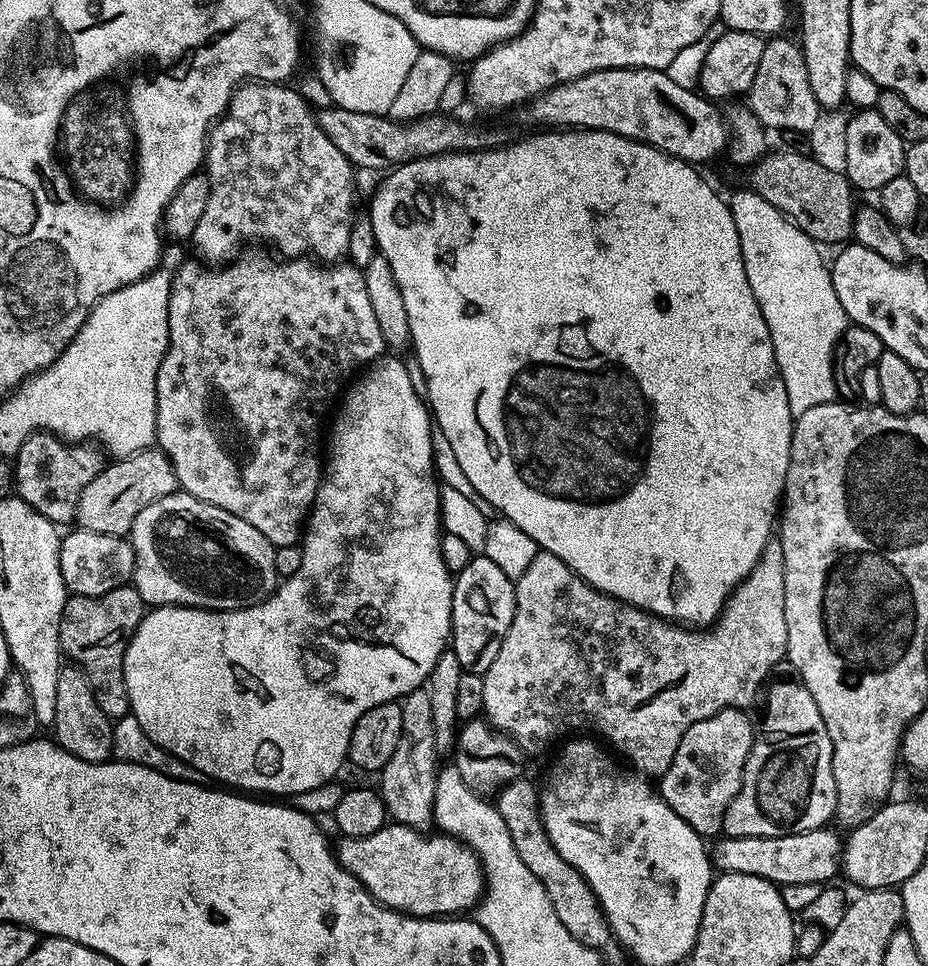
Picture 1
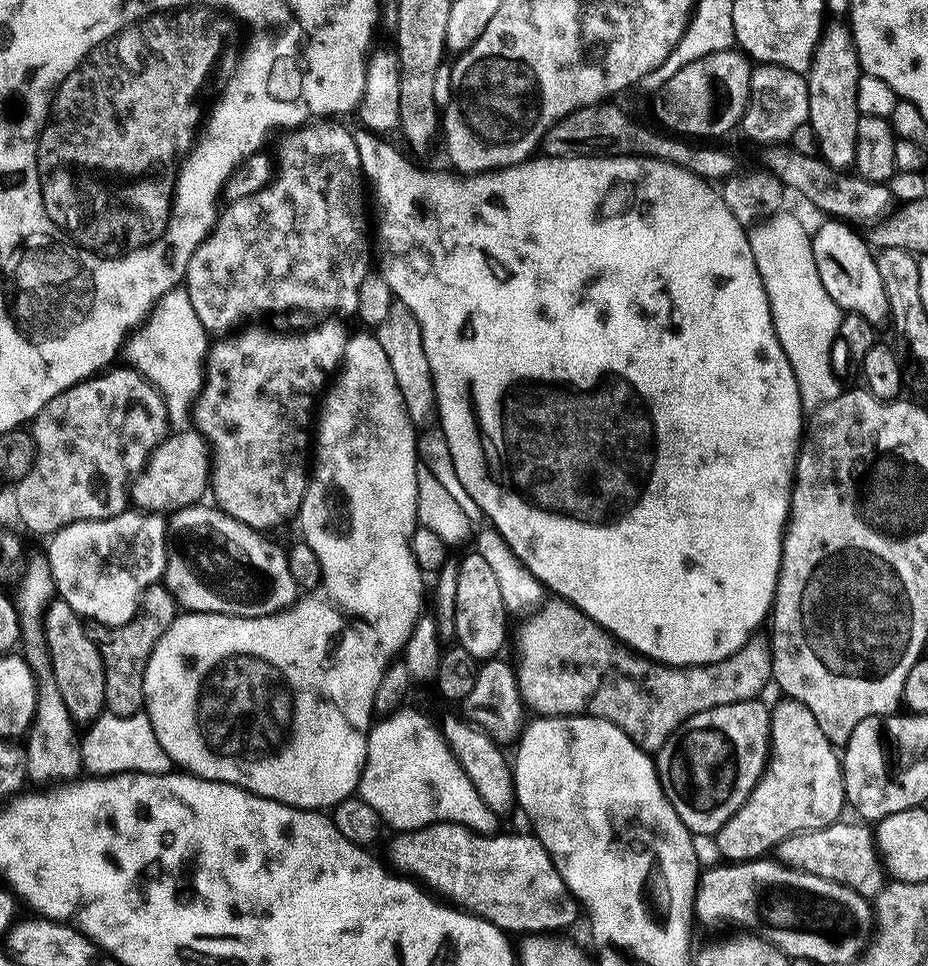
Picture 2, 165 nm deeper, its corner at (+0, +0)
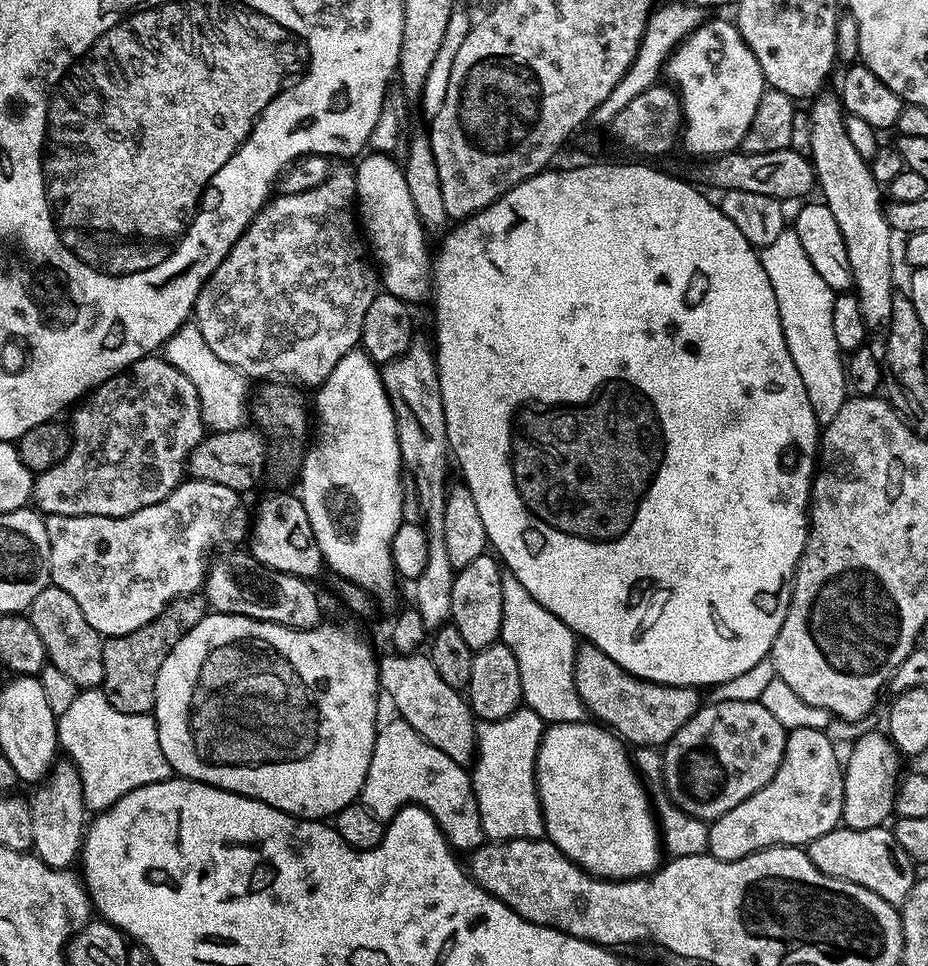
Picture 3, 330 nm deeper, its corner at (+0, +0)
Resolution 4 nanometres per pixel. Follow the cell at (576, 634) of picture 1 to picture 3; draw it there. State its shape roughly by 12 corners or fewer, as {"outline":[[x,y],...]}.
{"outline":[[581,643],[576,689],[625,745],[659,749],[697,689],[639,680]]}

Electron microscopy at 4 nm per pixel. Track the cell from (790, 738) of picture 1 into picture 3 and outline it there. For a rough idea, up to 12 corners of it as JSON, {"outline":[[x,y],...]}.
{"outline":[[788,732],[766,787],[708,824],[707,855],[807,846],[841,823],[842,760]]}

